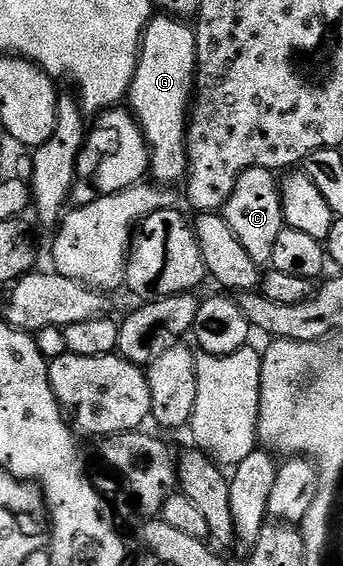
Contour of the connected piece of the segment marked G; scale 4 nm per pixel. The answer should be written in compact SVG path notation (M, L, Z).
M153 18L144 30L140 59L136 63L134 81L128 90L126 103L148 143L151 152L150 175L157 184L176 185L188 174L188 154L184 141L190 122L190 104L194 99L195 77L195 30L179 19Z

